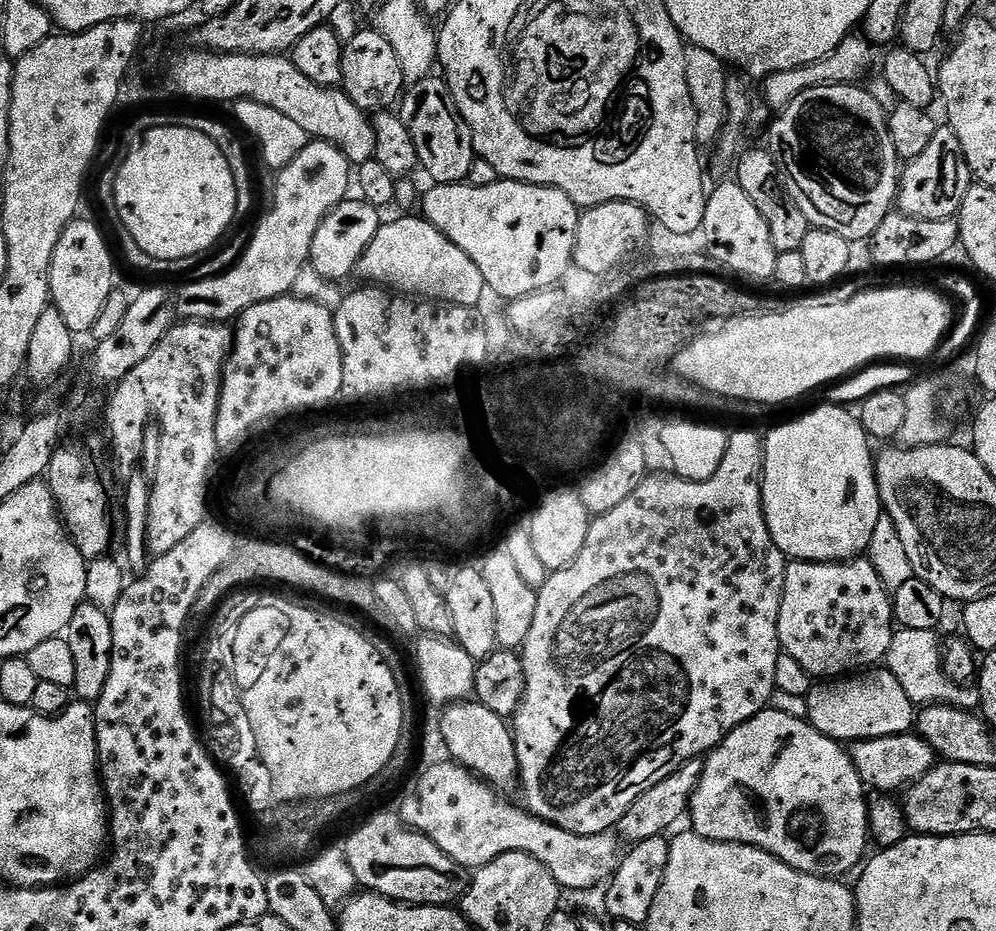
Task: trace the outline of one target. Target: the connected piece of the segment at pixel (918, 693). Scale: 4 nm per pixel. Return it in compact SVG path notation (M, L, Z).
M897 629L892 636L890 650L887 652L885 665L898 682L912 704L927 707L930 704L950 704L956 708L977 711L980 708L980 691L970 684L961 684L948 679L943 669L943 651L938 646L939 633L932 629L910 630Z

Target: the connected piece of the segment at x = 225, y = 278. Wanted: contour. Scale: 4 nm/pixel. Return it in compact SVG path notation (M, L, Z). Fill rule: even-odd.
M312 140L291 162L279 169L273 208L261 218L248 240L248 249L233 268L196 280L174 296L181 321L203 320L206 324L235 321L247 308L292 292L298 273L309 263L318 226L337 204L349 195L350 165L346 157L324 140Z

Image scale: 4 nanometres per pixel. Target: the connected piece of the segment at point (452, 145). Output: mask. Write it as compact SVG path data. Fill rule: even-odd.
M439 75L427 76L425 80L418 80L407 85L402 99L398 104L398 115L410 132L410 142L414 142L414 150L420 159L419 167L428 171L433 185L463 184L467 181L470 166L478 159L472 148L472 134L456 108L454 98L450 94L447 83Z

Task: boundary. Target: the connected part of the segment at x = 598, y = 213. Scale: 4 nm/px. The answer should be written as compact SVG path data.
M611 200L583 209L572 255L573 265L588 273L600 275L617 271L625 262L631 261L636 256L635 252L647 242L648 224L648 213L639 204L629 200Z

